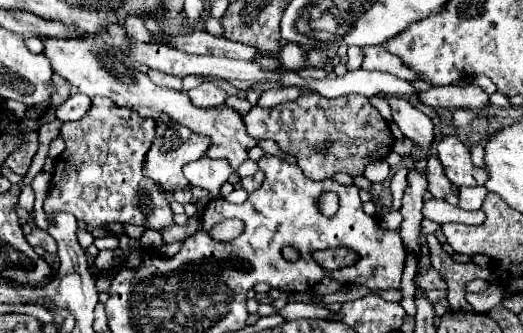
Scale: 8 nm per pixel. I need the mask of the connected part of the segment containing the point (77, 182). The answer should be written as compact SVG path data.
M94 98L90 112L82 120L62 124L60 136L66 142L66 150L58 156L44 212L70 212L92 228L110 222L130 222L160 230L174 224L166 194L150 186L140 170L154 130L156 122L152 118L140 118L128 108L112 106L108 98Z

